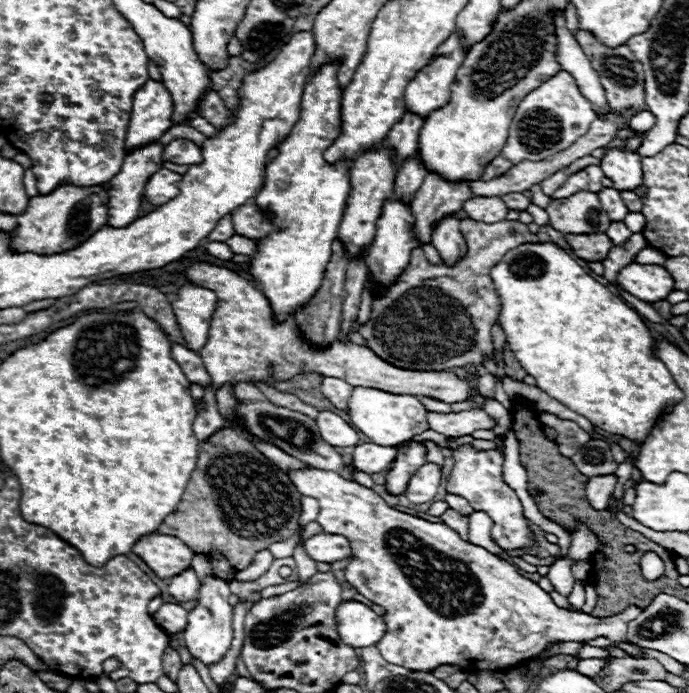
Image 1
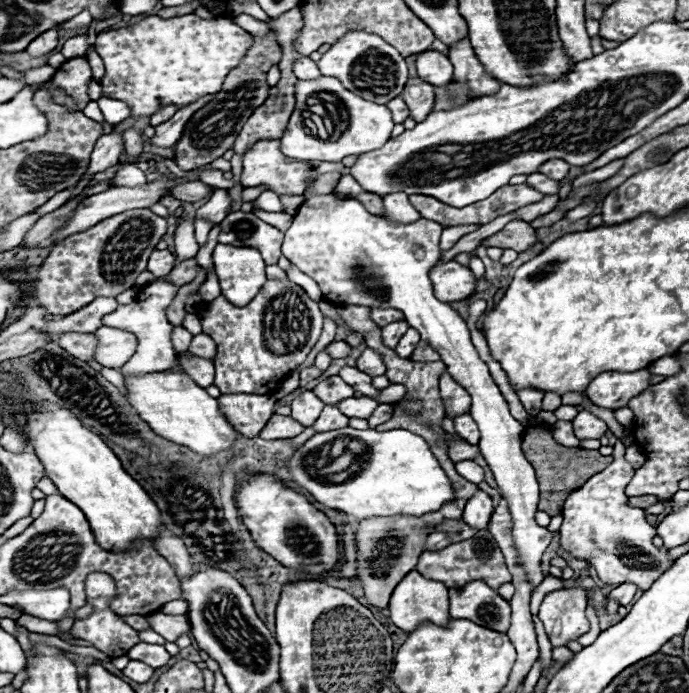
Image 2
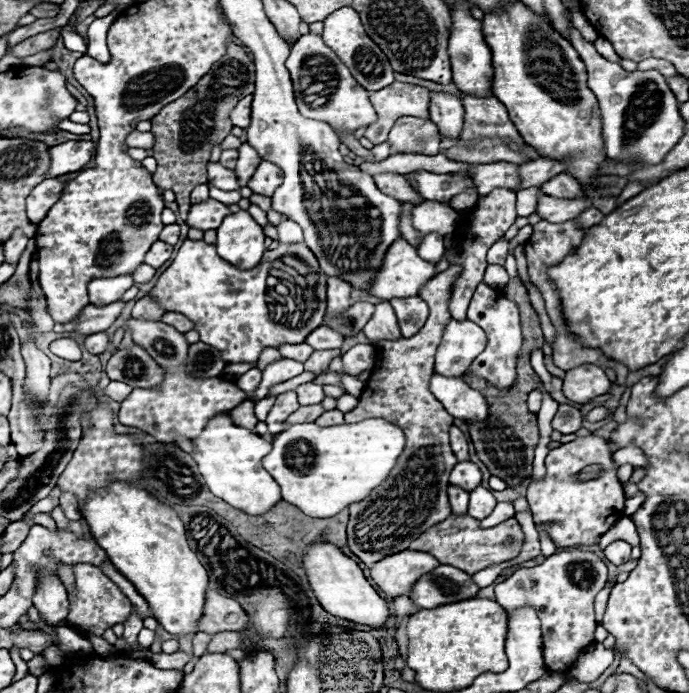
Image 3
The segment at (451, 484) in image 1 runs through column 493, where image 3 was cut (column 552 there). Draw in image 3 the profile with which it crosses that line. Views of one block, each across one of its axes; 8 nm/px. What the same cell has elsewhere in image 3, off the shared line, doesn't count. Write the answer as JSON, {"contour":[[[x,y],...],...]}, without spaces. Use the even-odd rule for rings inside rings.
{"contour":[[[584,436],[584,438],[576,438],[572,442],[562,444],[560,448],[554,448],[548,452],[546,456],[546,474],[542,480],[532,480],[528,490],[526,490],[526,498],[530,504],[530,510],[534,514],[536,524],[540,522],[550,522],[554,520],[554,524],[548,528],[548,534],[552,536],[554,544],[558,548],[574,548],[574,546],[590,546],[590,544],[598,544],[600,536],[604,532],[608,532],[616,520],[624,514],[624,492],[622,492],[622,484],[616,478],[616,468],[612,464],[612,454],[614,448],[600,436]],[[590,464],[600,464],[602,466],[602,476],[594,478],[594,480],[578,480],[578,472]]]}

